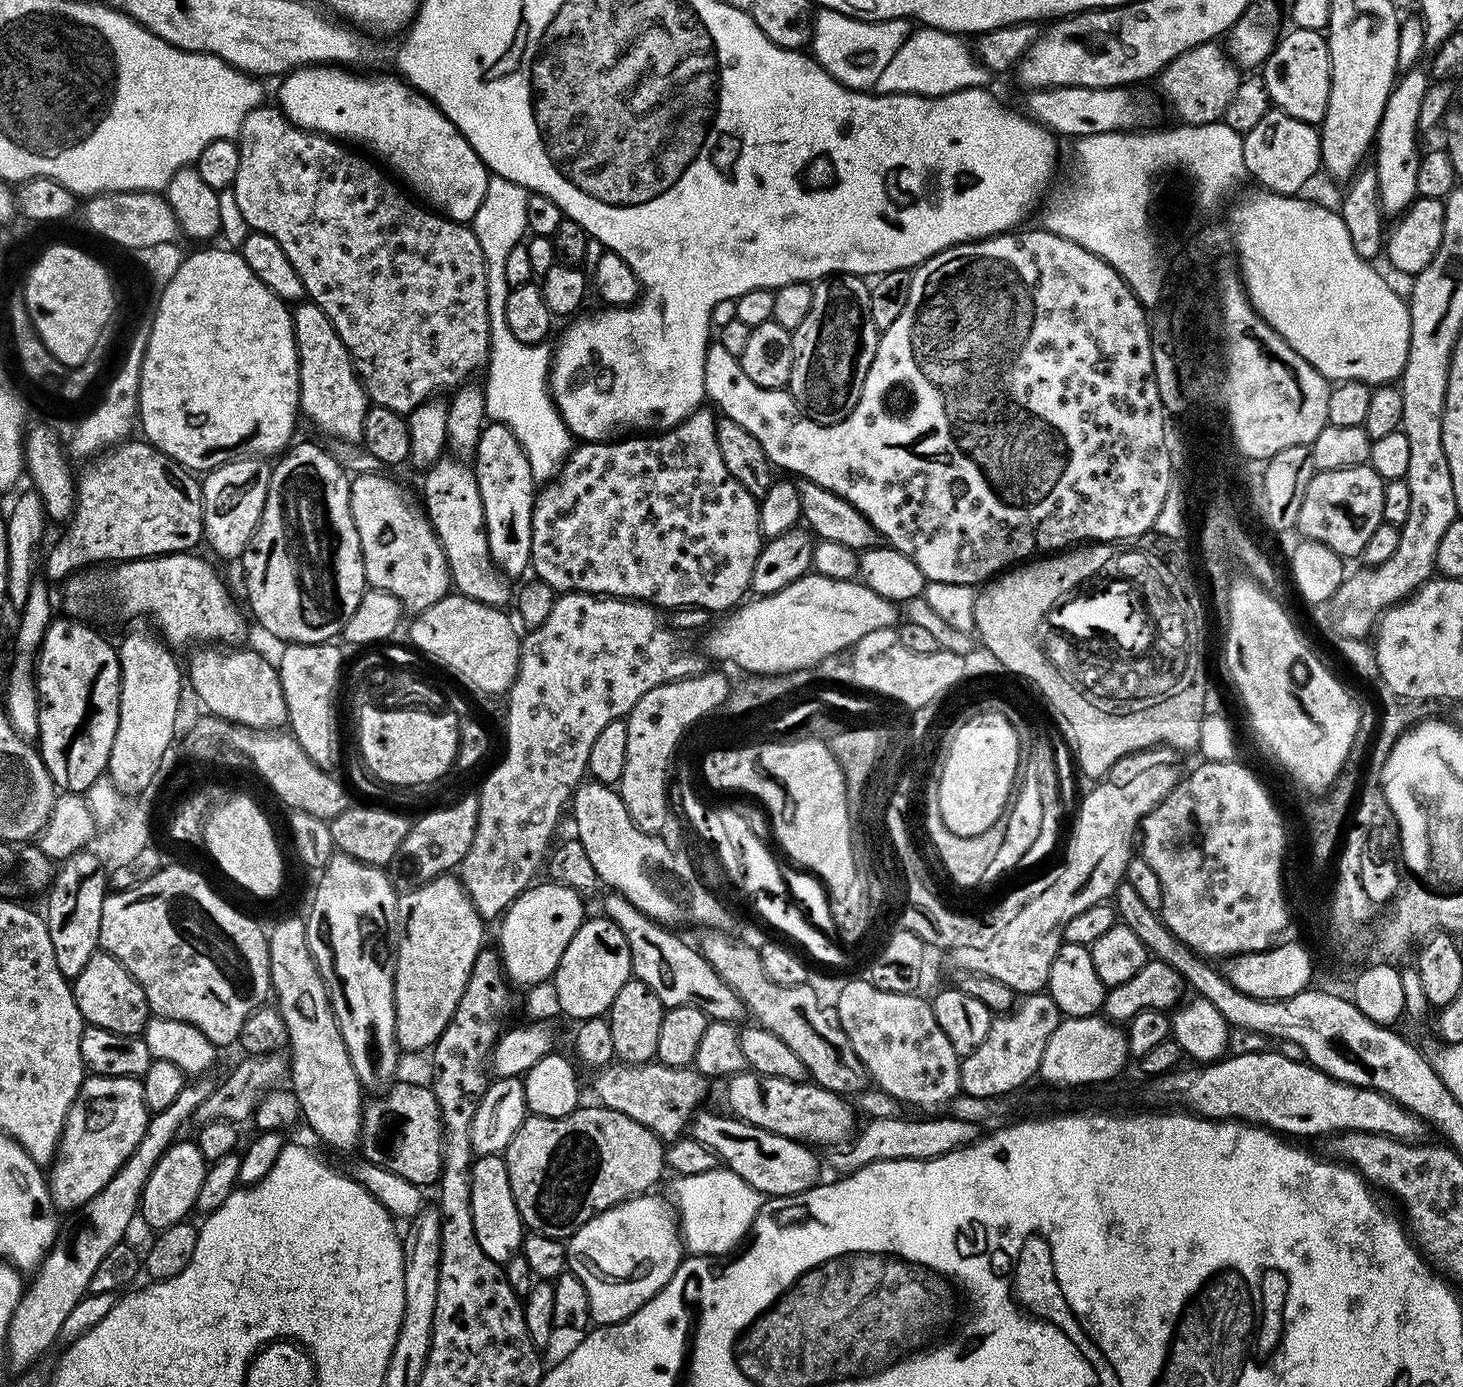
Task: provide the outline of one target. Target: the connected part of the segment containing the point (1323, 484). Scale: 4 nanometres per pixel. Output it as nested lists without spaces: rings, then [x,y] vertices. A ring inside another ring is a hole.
[[[1368,464],[1356,468],[1339,468],[1329,472],[1316,472],[1310,486],[1306,486],[1306,498],[1302,498],[1302,510],[1298,510],[1297,533],[1305,540],[1322,542],[1339,556],[1359,557],[1374,530],[1384,523],[1382,498],[1385,480]]]

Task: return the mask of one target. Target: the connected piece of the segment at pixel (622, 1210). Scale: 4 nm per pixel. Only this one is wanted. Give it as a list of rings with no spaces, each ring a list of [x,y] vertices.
[[[656,1194],[633,1196],[630,1200],[623,1200],[622,1203],[615,1204],[610,1210],[596,1213],[595,1218],[582,1225],[567,1241],[568,1268],[578,1278],[578,1282],[582,1282],[582,1286],[586,1286],[586,1298],[590,1298],[590,1317],[597,1325],[621,1324],[627,1316],[639,1310],[647,1300],[654,1298],[654,1294],[658,1294],[663,1290],[666,1286],[666,1282],[670,1282],[670,1278],[675,1274],[676,1268],[680,1264],[682,1259],[682,1237],[678,1231],[678,1213],[669,1201],[667,1204],[662,1197],[652,1195]]]

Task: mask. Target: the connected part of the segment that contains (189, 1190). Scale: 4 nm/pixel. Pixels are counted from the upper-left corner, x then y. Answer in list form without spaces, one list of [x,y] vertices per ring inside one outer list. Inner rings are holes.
[[[177,1139],[162,1154],[162,1158],[154,1166],[150,1178],[146,1178],[146,1186],[140,1195],[139,1219],[145,1220],[152,1230],[169,1228],[175,1224],[183,1224],[193,1214],[198,1202],[198,1192],[203,1179],[209,1170],[209,1161],[204,1159],[202,1150],[191,1139]]]

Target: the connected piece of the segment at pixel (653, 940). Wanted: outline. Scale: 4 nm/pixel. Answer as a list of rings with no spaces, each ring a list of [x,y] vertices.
[[[608,894],[604,900],[603,915],[608,917],[622,934],[626,934],[626,946],[630,946],[632,959],[632,975],[637,980],[646,982],[654,994],[662,1001],[665,1009],[678,1006],[694,1006],[708,1015],[709,1020],[726,1020],[737,1022],[746,1016],[746,1009],[742,998],[718,978],[714,966],[706,962],[699,947],[687,944],[680,936],[675,936],[671,927],[651,920],[646,914],[639,912],[626,898],[615,894]]]

